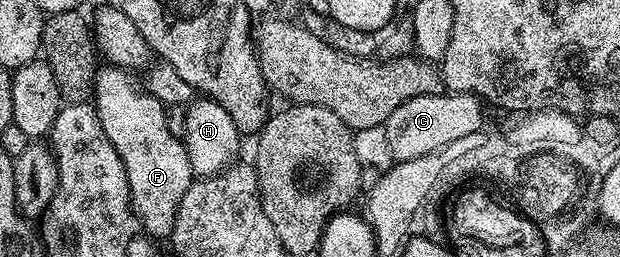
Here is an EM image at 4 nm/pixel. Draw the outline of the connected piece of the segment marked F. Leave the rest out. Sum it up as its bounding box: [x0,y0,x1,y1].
[93,66,193,237]

